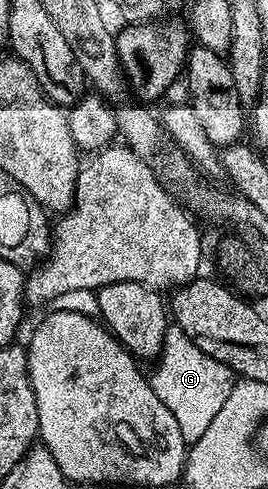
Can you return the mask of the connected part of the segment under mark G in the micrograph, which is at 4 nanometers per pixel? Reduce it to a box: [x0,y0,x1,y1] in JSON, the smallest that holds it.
[150,327,234,443]

